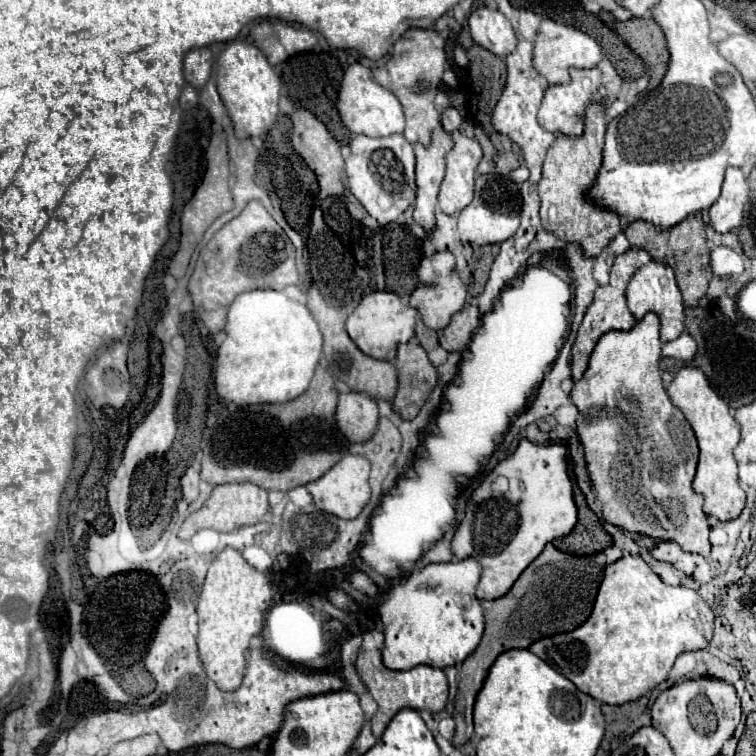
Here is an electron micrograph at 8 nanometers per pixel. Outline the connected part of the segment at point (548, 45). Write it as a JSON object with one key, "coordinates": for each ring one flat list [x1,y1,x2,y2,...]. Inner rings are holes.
{"coordinates":[[549,18,541,20,541,28,537,32,535,38,535,50,533,50,533,64,535,70,549,82,549,84,567,84,569,78,569,70,571,68,595,68,603,58,603,50,597,44,597,40,593,40,591,36,587,36,585,32,553,22]]}

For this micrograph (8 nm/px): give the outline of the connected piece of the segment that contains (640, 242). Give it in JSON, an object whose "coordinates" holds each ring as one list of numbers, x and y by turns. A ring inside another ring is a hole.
{"coordinates":[[643,220,629,224,629,228,625,230,625,236,631,242,631,246,645,250,645,222]]}

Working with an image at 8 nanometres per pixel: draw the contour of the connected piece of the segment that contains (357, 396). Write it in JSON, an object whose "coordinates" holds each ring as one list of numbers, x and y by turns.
{"coordinates":[[363,392,339,394,335,420,349,442,367,442,377,428,377,402]]}

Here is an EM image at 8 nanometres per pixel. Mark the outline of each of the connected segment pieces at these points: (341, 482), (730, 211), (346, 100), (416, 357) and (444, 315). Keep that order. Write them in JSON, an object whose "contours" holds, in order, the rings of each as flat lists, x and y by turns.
{"contours":[[[345,454,329,472,325,472,321,478,309,482,305,488,313,496,313,502,319,510,325,510,329,514,335,514,335,516,347,518,347,520,357,518,357,514,367,506,367,502,371,498,369,460,365,456]],[[727,168,723,190,717,202,709,208,711,226,717,232,731,232,741,226,743,206,749,200,749,186,739,168]],[[355,62,351,64,345,74,337,96,337,110,343,120,343,124,353,134,365,134,365,136,389,136,389,134,401,134,405,130,405,118,399,100,393,92,379,86,373,80,373,74,363,64]],[[415,342,399,346,395,368,399,388,393,398,393,410,403,420,413,420,429,398,431,390,437,386,437,370,429,362,427,352]],[[449,250,433,252,431,256,423,256,419,262,419,268,417,268,417,276,419,276,421,286,417,286,413,290,411,306,419,310,427,328,443,330,449,324,451,316,455,312,459,312,467,300,467,286,459,278,459,272,455,268,455,256]]]}

